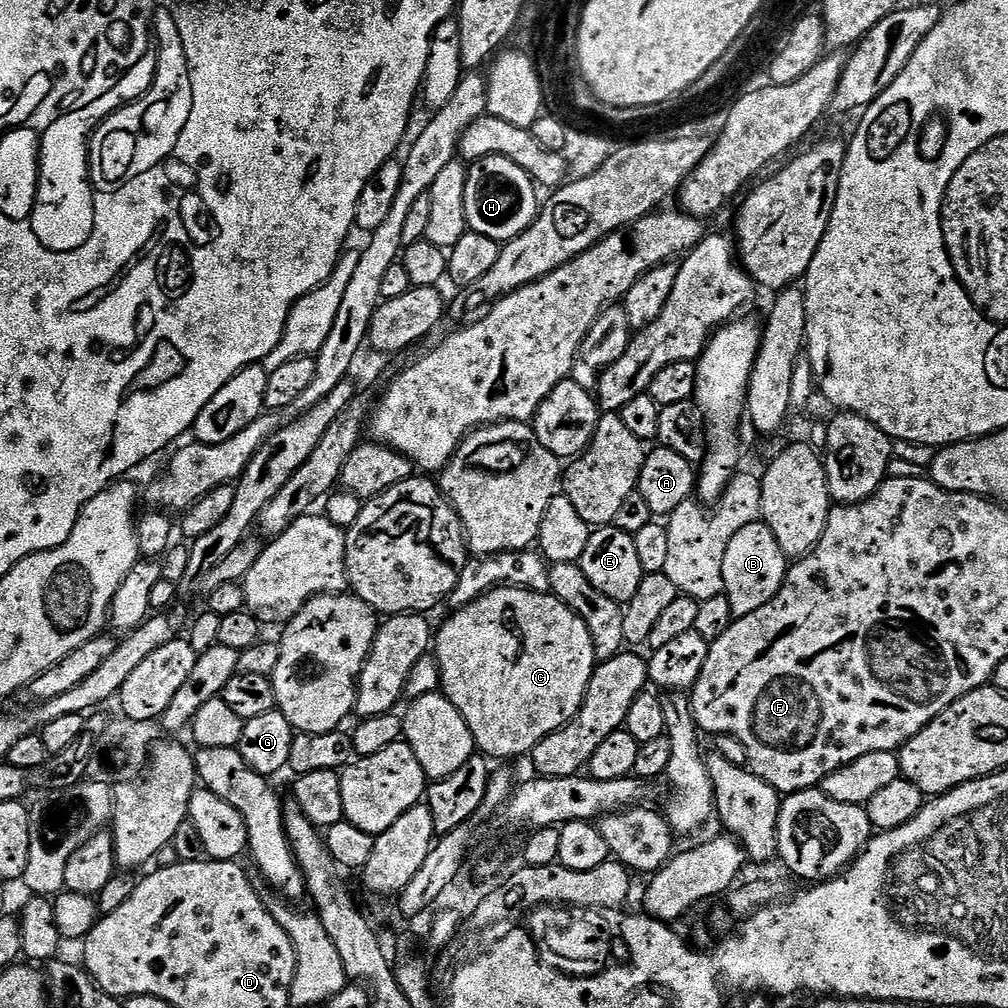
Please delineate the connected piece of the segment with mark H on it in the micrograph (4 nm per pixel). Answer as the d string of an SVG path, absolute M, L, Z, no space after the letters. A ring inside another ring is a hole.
M487 156L471 161L467 170L464 213L471 231L507 242L518 238L518 234L533 224L542 207L542 200L536 197L537 185L528 172L522 170L522 166L514 166L510 158Z

